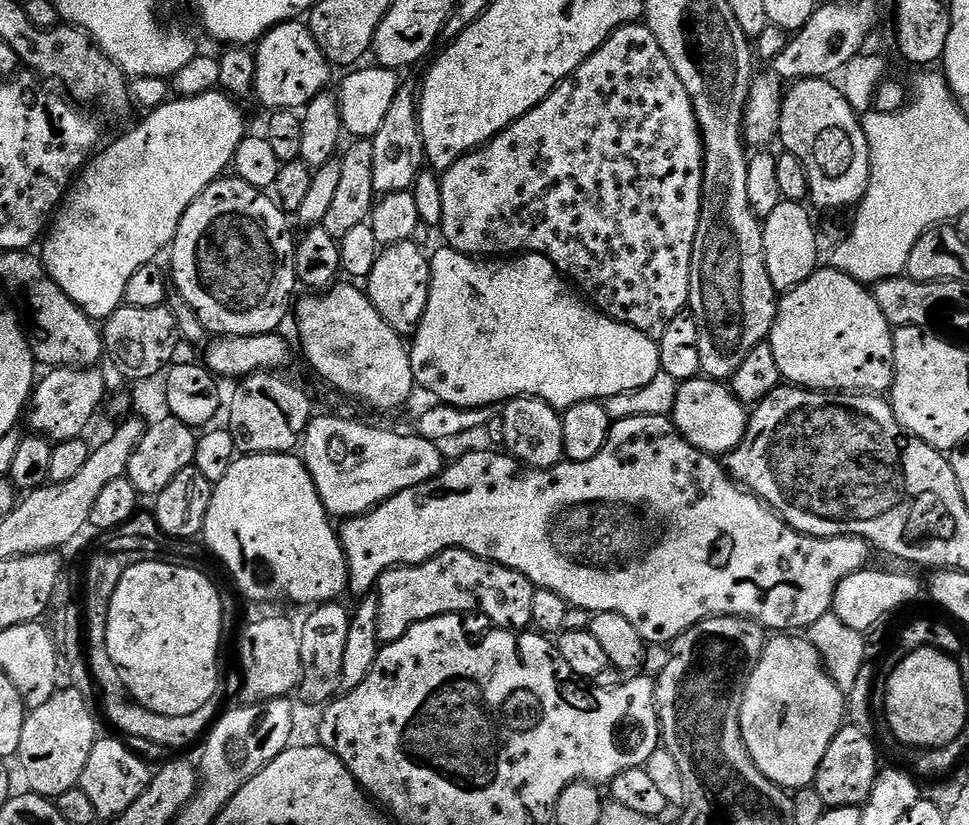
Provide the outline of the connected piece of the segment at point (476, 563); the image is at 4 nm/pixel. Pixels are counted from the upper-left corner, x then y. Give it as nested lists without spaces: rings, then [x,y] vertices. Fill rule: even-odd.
[[[451,548],[439,552],[421,564],[410,564],[403,568],[392,568],[382,573],[378,585],[377,638],[381,645],[393,644],[406,630],[418,622],[426,622],[439,616],[454,616],[464,612],[481,612],[488,620],[493,620],[500,630],[524,630],[532,623],[534,596],[537,587],[522,574],[510,570],[492,560],[483,560],[461,548]]]

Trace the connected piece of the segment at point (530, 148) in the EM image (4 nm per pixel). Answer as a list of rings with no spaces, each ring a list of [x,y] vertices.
[[[633,22],[616,29],[608,37],[608,41],[590,59],[582,62],[582,66],[578,66],[576,72],[567,76],[541,104],[515,120],[483,148],[467,152],[446,169],[440,180],[442,216],[438,228],[439,231],[444,231],[443,243],[447,247],[473,258],[508,258],[513,254],[544,256],[560,271],[561,276],[571,281],[604,315],[620,324],[634,326],[634,330],[642,330],[647,336],[658,338],[666,330],[666,326],[670,326],[673,318],[688,308],[690,266],[694,238],[700,221],[700,191],[703,177],[700,127],[696,122],[690,98],[678,74],[674,74],[670,58],[662,54],[662,46],[658,46],[654,34],[650,34],[650,30],[643,23]]]

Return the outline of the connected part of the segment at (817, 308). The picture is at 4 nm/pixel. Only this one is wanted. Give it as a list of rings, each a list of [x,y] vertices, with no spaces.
[[[831,266],[821,267],[812,273],[806,282],[794,286],[779,297],[776,306],[776,317],[772,323],[772,333],[768,335],[766,343],[771,346],[781,377],[789,385],[801,388],[810,388],[821,392],[847,392],[849,394],[884,394],[892,387],[892,334],[893,327],[886,322],[886,314],[878,310],[878,302],[873,298],[871,291],[865,285],[858,283],[854,278],[842,274],[837,268]]]

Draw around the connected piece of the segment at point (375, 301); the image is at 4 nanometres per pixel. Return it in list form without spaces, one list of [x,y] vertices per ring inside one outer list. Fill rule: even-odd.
[[[410,239],[387,245],[376,257],[373,269],[366,279],[366,295],[369,302],[402,338],[411,337],[420,325],[428,301],[428,283],[432,279],[429,257],[426,252],[424,256],[423,250],[416,243],[415,239]]]

